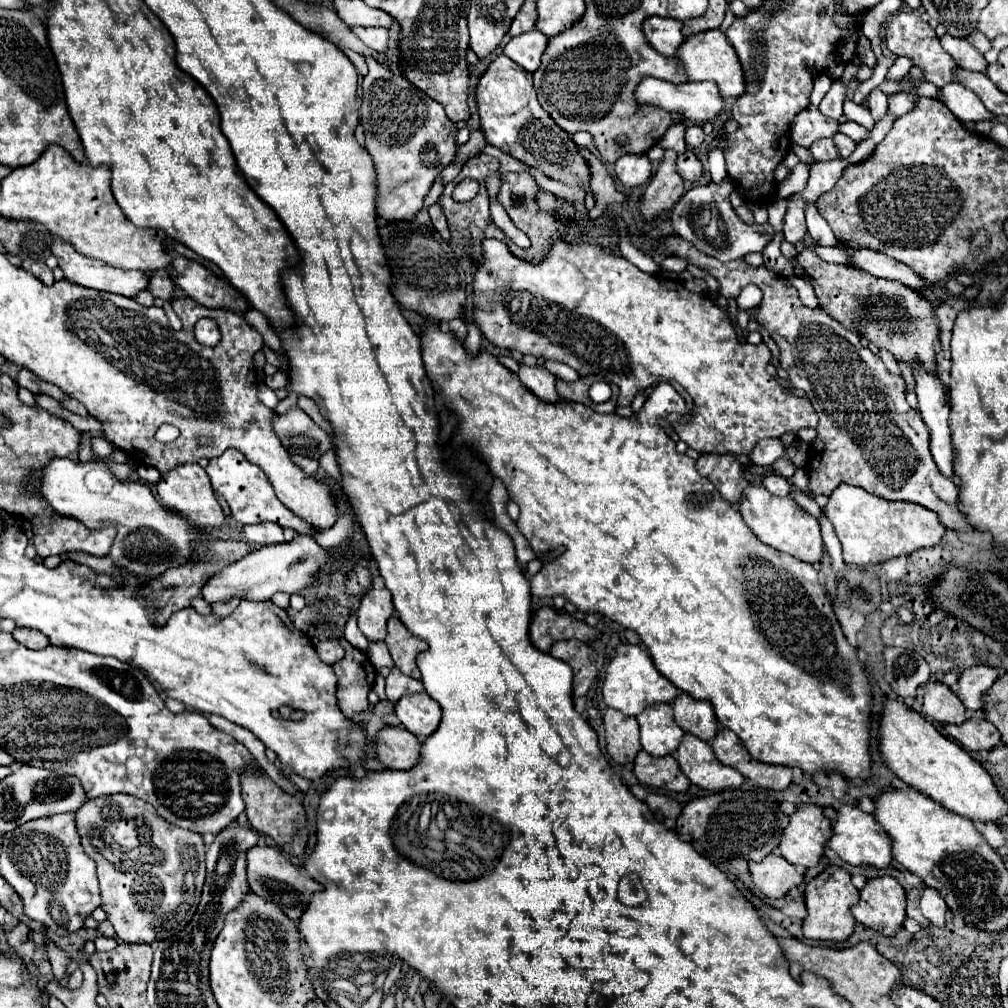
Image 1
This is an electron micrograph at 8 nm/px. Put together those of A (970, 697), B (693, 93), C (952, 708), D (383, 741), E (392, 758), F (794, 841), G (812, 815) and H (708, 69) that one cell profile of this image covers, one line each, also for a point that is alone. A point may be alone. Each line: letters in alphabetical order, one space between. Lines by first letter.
A
B
C
D E
F G
H

